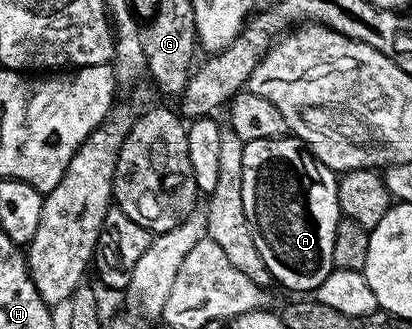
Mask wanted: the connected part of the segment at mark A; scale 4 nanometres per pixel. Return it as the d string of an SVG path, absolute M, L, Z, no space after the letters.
M261 139L246 144L244 149L244 209L252 225L252 237L264 265L270 270L270 278L276 284L283 283L294 293L317 292L320 281L336 270L332 249L336 245L339 176L317 159L300 139Z

